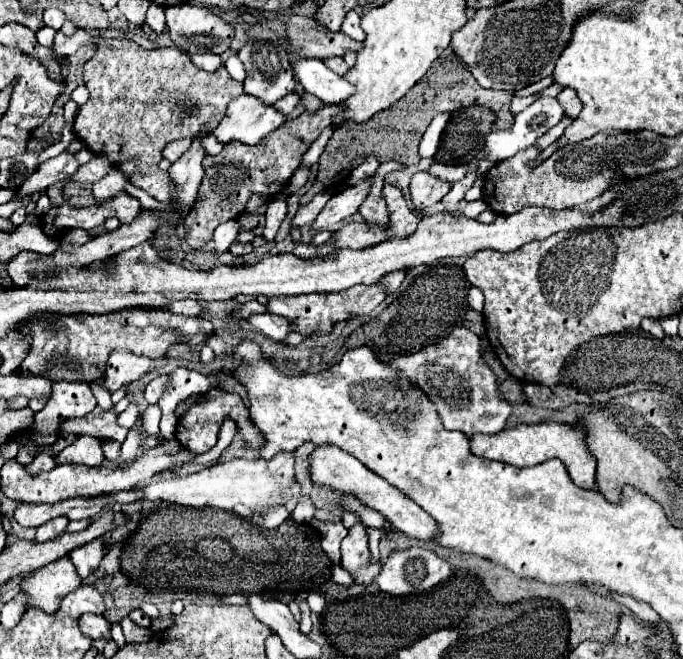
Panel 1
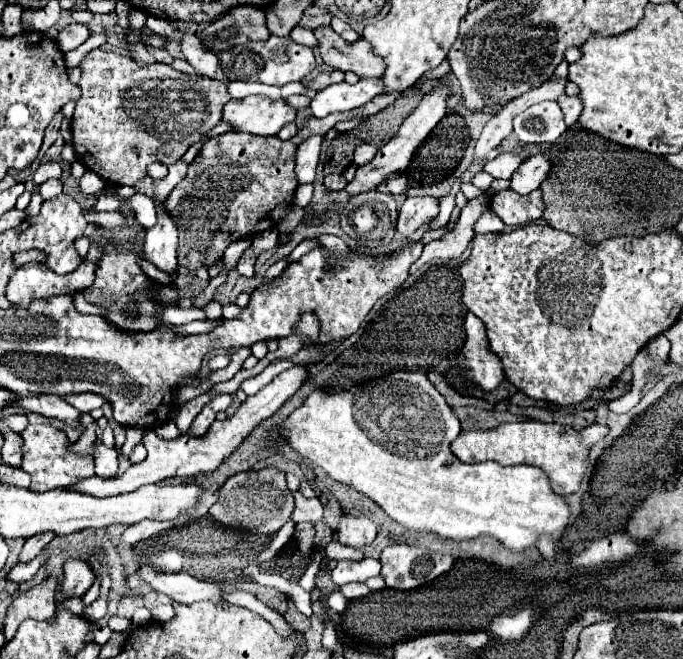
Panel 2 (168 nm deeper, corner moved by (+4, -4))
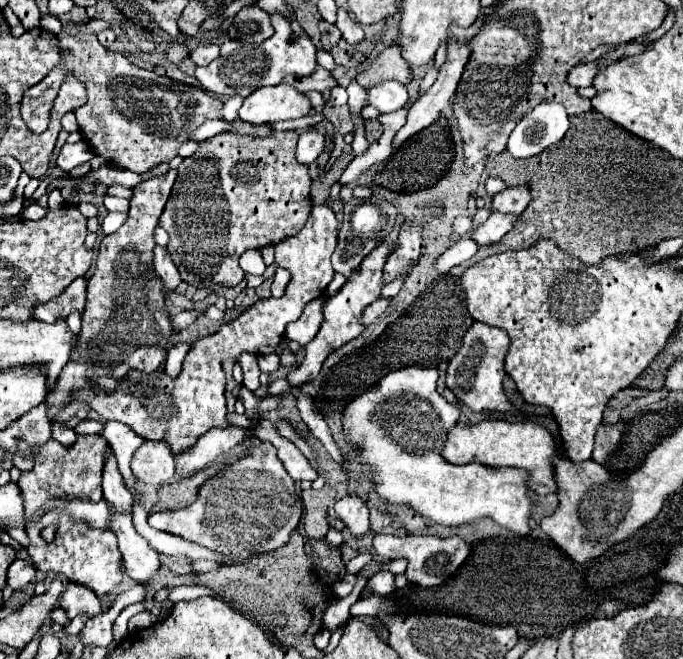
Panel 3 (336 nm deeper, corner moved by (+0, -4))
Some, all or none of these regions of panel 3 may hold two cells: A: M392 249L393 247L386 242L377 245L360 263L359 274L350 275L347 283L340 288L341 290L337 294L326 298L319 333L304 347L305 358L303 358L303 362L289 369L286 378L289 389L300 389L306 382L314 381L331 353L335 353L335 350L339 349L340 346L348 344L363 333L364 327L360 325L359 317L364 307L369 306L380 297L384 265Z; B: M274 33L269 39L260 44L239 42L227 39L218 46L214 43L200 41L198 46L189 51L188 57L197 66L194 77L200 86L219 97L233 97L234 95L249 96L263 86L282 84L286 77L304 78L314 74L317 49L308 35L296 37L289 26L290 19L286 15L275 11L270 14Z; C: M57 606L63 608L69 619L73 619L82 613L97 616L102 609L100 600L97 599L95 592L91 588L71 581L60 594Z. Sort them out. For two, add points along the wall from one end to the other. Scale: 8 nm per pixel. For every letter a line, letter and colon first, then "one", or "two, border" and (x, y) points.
A: one
B: two, border (220, 46), (219, 53), (214, 60), (207, 65), (197, 67)
C: one

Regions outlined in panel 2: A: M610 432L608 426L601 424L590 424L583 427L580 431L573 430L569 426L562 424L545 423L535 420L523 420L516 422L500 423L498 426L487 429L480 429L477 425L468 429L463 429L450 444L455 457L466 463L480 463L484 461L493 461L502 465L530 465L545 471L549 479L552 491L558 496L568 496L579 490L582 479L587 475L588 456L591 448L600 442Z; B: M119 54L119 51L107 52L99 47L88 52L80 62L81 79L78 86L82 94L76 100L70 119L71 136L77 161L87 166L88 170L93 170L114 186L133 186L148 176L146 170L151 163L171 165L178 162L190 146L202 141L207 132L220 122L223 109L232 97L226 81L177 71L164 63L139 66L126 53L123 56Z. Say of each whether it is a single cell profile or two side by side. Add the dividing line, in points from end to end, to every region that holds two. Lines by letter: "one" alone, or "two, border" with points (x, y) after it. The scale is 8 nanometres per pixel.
A: one
B: one

